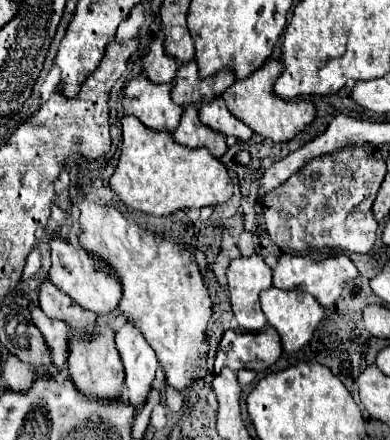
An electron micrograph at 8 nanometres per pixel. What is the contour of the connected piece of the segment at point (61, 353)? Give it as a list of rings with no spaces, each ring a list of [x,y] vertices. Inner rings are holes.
[[[38,306],[32,308],[30,314],[32,314],[32,322],[36,322],[38,330],[44,334],[44,340],[48,340],[48,346],[52,350],[52,362],[54,362],[54,366],[66,368],[70,326],[64,320],[48,318]]]

